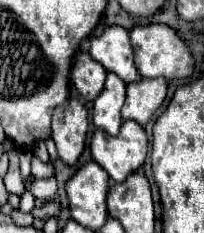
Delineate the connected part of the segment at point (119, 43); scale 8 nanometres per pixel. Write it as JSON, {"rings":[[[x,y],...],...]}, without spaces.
{"rings":[[[108,27],[100,37],[90,39],[90,55],[106,71],[116,73],[124,83],[140,81],[142,75],[132,61],[132,45],[124,27]]]}

